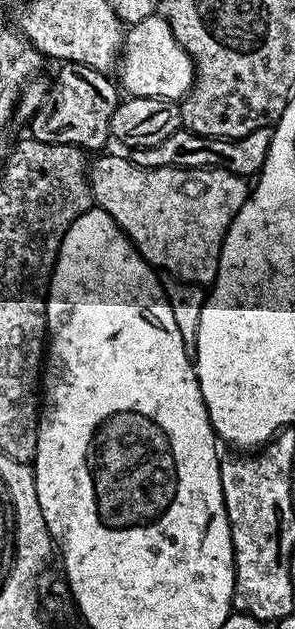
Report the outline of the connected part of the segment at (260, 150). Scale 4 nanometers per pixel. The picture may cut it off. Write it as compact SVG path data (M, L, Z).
M268 126L256 128L256 132L248 132L248 136L237 140L205 138L199 134L193 134L191 130L179 128L172 136L168 136L168 140L160 140L160 144L135 149L132 160L144 170L161 166L191 166L192 168L211 166L212 168L224 168L233 174L254 176L261 171L262 165L266 163L273 135L273 129Z

